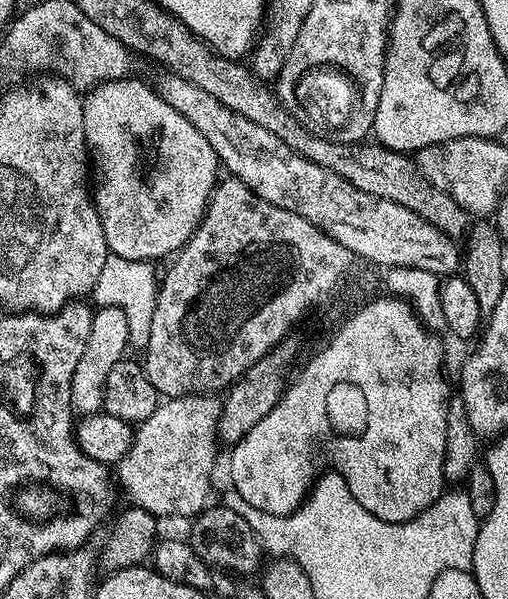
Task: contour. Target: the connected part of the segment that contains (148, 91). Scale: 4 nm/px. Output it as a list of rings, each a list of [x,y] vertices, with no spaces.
[[[134,78],[123,80],[108,80],[105,84],[99,84],[96,88],[88,89],[87,95],[83,100],[83,130],[85,131],[85,143],[89,146],[89,155],[91,157],[91,180],[95,187],[91,195],[93,203],[97,205],[97,213],[103,222],[103,234],[107,238],[107,246],[110,253],[119,255],[121,258],[143,260],[148,262],[157,262],[160,256],[172,257],[185,247],[186,242],[193,236],[193,231],[201,223],[205,209],[209,206],[209,195],[219,179],[219,161],[215,150],[211,150],[211,142],[179,114],[179,110],[174,110],[158,94],[156,87],[143,84]]]

